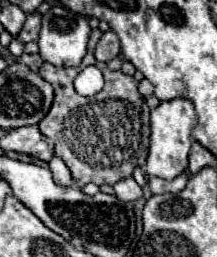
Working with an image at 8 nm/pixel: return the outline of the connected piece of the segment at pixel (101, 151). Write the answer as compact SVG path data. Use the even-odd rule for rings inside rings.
M94 29L82 65L68 69L44 63L40 67L40 77L54 87L54 103L48 115L40 121L40 131L54 141L56 155L66 161L74 183L80 189L88 183L114 185L120 179L132 177L132 171L144 167L148 157L150 109L146 99L138 93L138 81L134 77L124 75L122 71L110 71L106 63L94 59L94 47L100 37L102 31ZM88 65L96 65L104 75L104 89L94 97L78 95L72 85L74 77Z

